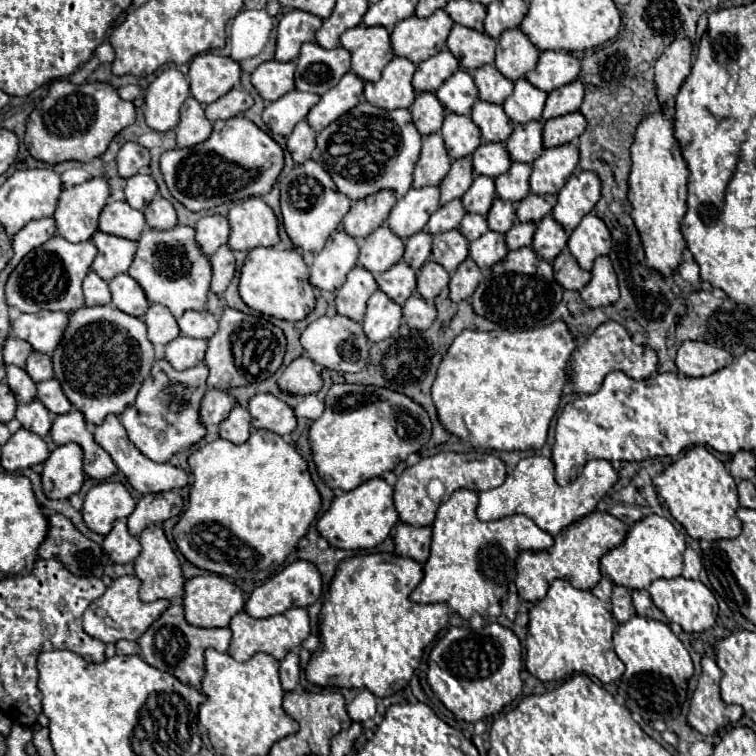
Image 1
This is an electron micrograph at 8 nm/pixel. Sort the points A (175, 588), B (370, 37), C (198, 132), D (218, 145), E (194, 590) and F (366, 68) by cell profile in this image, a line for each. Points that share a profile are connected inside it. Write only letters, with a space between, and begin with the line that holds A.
A
B F
C
D
E

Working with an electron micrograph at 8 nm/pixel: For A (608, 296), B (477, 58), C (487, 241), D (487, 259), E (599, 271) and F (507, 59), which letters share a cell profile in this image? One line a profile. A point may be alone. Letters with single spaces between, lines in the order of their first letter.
A E
B
C D
F

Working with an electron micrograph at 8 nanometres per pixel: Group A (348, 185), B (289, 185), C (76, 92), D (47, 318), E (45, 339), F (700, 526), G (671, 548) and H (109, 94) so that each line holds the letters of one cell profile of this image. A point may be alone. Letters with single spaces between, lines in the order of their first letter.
A
B
C H
D E
F
G

